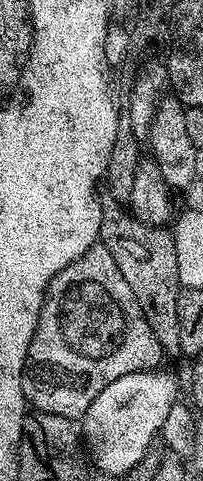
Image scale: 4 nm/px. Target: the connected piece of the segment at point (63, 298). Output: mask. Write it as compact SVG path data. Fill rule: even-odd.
M98 242L48 283L38 326L24 363L24 398L35 411L58 414L76 422L84 417L90 404L106 386L126 374L159 369L162 364L160 356L160 343L154 338L154 330L150 330L150 322L146 322L142 314L142 306L138 306L134 290L130 290L126 278L122 278L122 270L118 270L110 250Z

